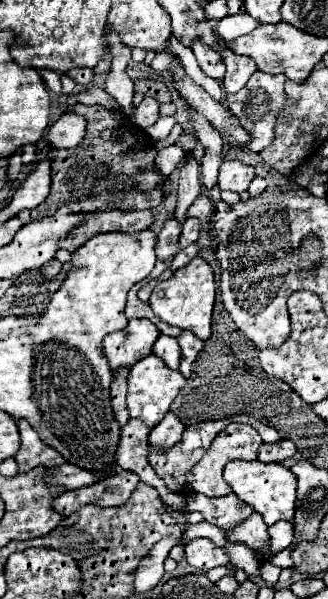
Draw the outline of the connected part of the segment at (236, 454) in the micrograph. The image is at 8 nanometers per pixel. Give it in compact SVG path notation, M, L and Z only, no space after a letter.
M230 423L214 439L214 443L206 451L206 455L190 469L190 473L188 473L188 485L190 485L190 489L196 491L196 493L202 493L206 497L222 497L222 495L232 493L232 487L222 477L224 465L228 461L232 461L232 459L256 459L260 445L262 445L262 439L260 439L260 435L258 435L258 431L254 427L244 425L244 423Z

